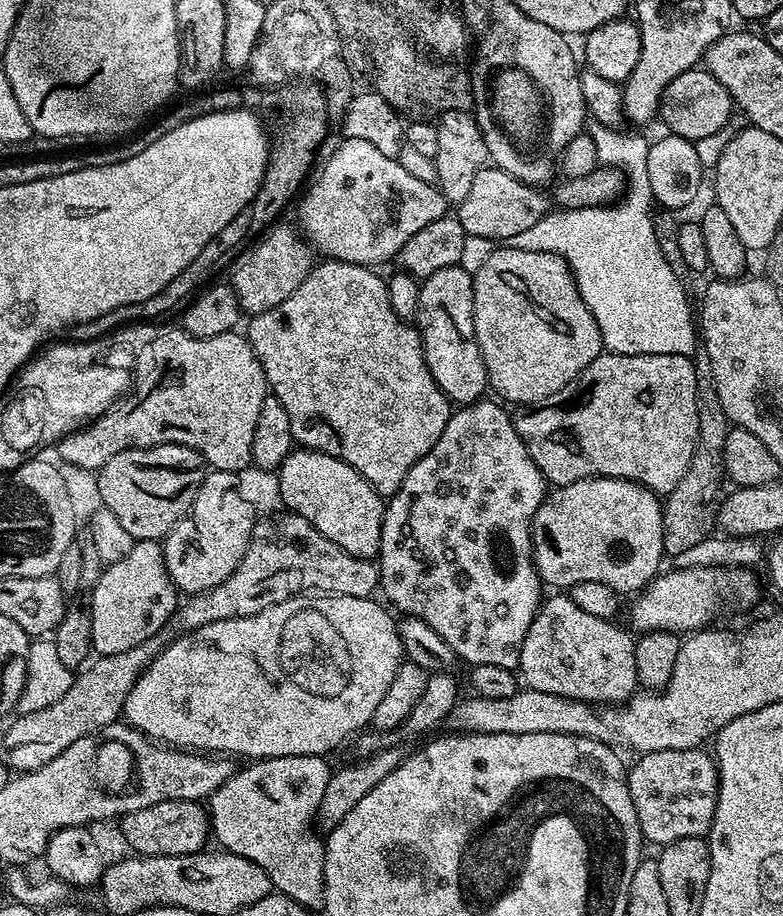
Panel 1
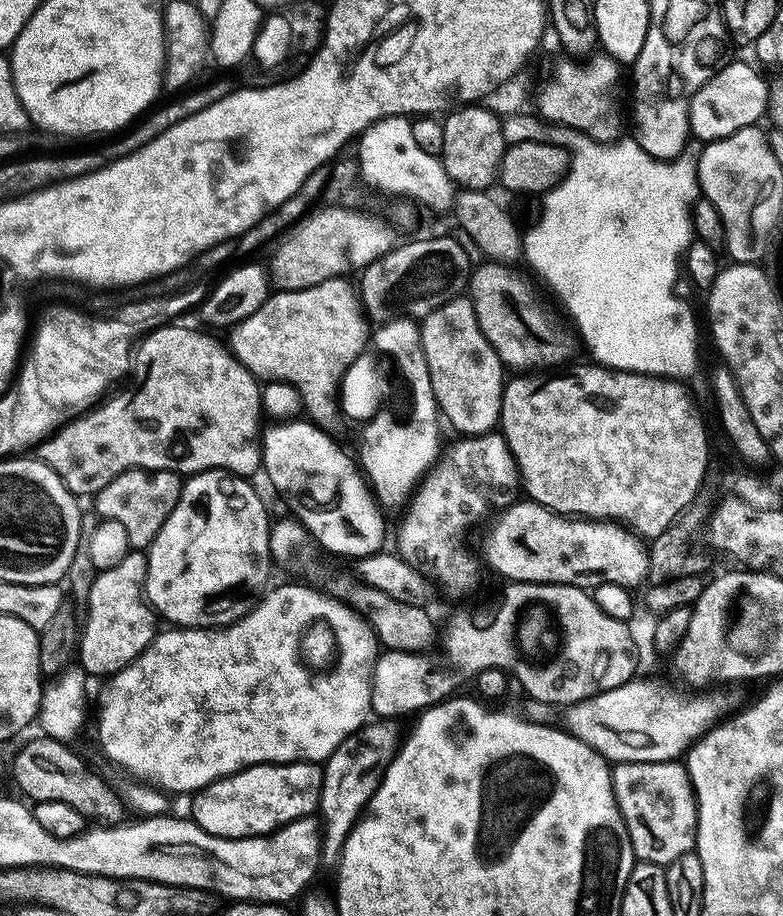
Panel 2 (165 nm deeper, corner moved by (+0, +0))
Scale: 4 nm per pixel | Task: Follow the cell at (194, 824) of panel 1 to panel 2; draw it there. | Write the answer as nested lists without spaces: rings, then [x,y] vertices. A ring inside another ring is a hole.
[[[43,734],[37,737],[37,740],[22,745],[12,760],[12,776],[29,801],[36,804],[66,802],[66,806],[74,806],[74,810],[78,810],[85,821],[100,826],[125,823],[126,804],[121,793],[119,796],[102,777],[88,772],[83,758],[78,753],[71,752],[68,749],[71,747],[65,741],[51,740]]]

